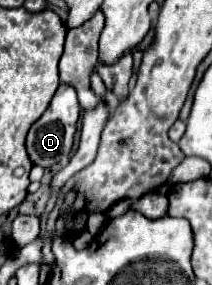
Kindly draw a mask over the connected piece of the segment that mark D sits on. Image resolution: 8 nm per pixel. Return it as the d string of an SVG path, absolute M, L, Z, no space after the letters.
M61 83L57 93L53 95L49 107L45 109L45 113L31 125L29 133L27 133L27 153L29 159L33 161L33 165L39 165L43 169L53 167L57 163L65 165L71 157L71 147L73 147L73 135L77 131L77 119L79 119L79 101L77 101L77 93L71 85Z

